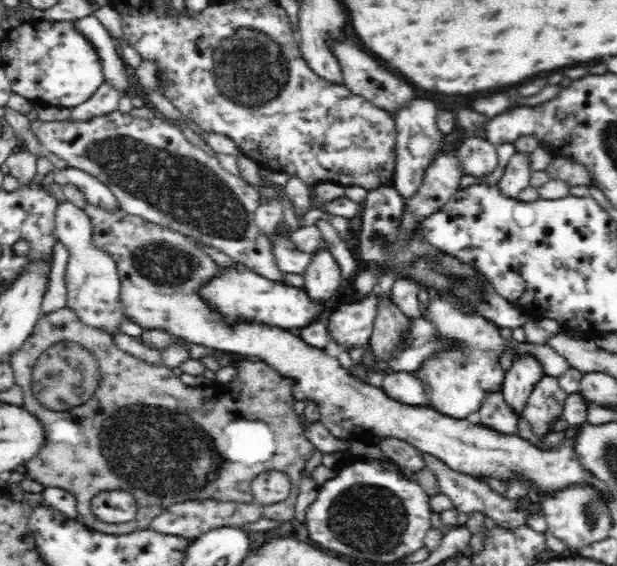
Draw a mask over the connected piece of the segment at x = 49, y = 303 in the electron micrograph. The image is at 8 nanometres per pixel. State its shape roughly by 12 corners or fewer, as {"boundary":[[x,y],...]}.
{"boundary":[[59,240],[42,300],[43,315],[66,306],[64,274],[69,253]]}

